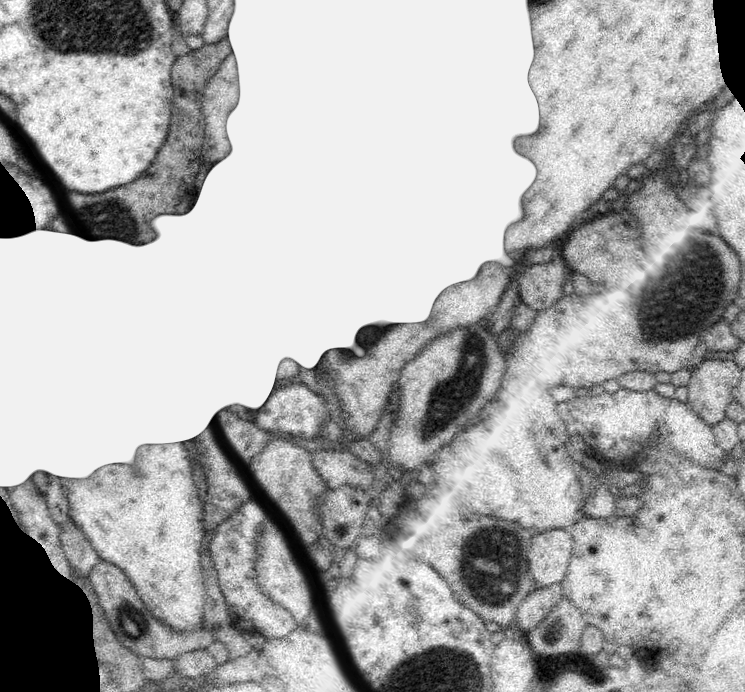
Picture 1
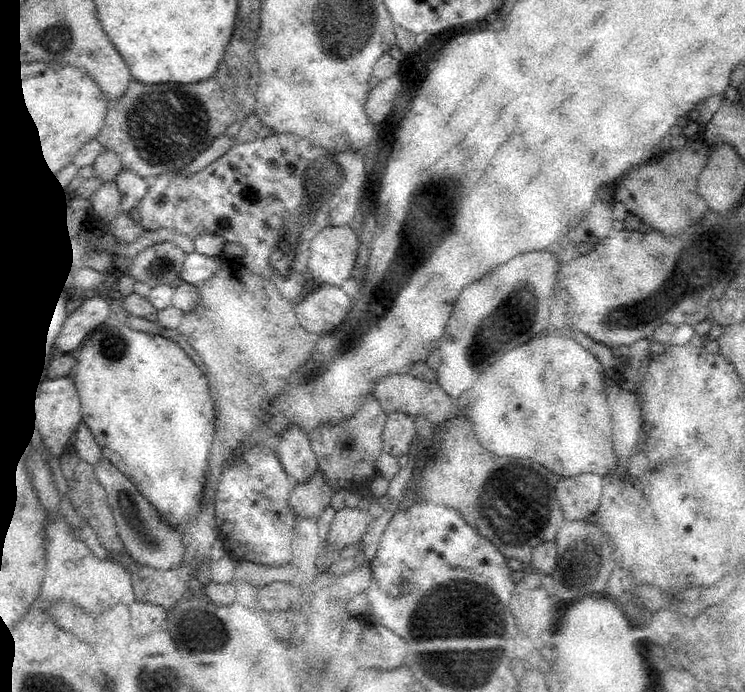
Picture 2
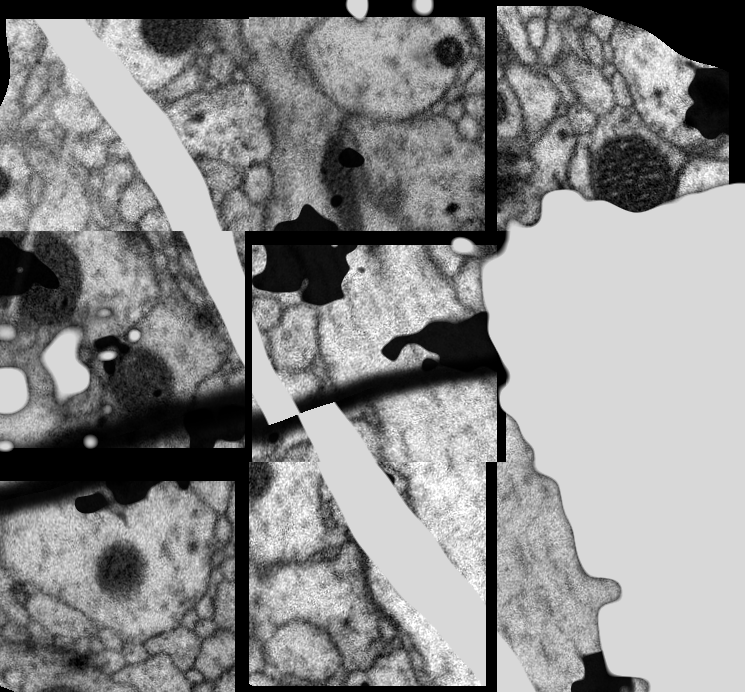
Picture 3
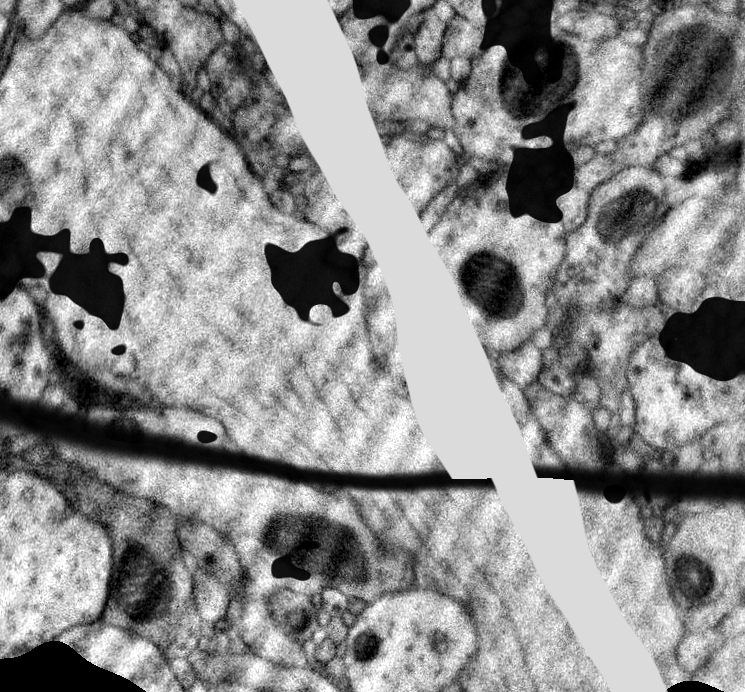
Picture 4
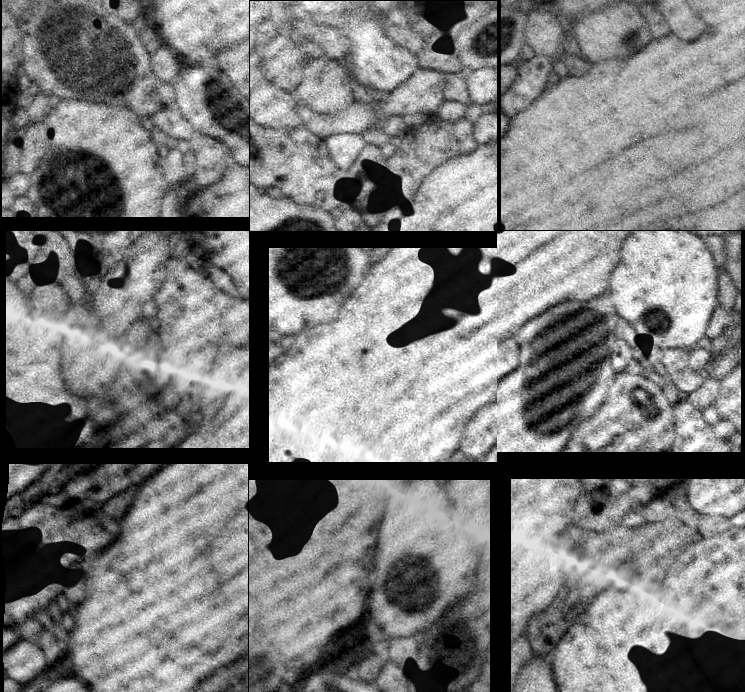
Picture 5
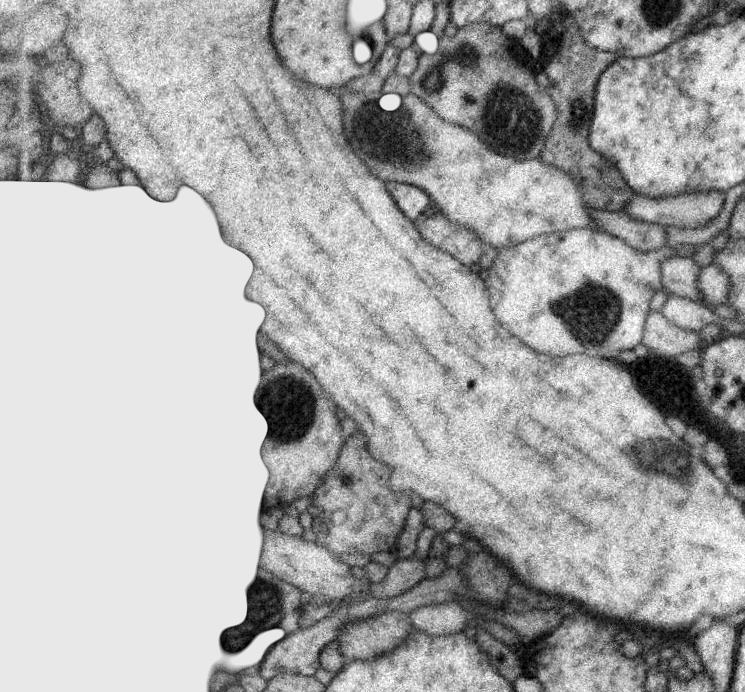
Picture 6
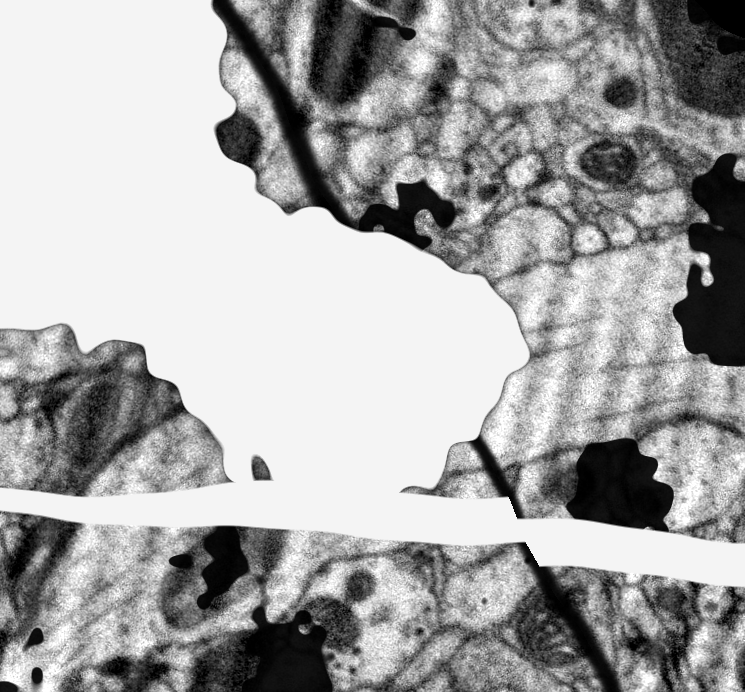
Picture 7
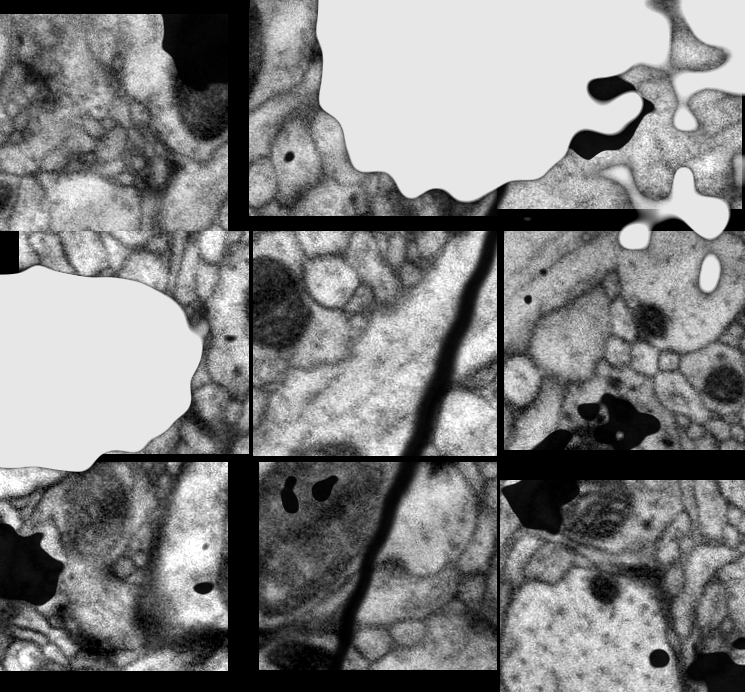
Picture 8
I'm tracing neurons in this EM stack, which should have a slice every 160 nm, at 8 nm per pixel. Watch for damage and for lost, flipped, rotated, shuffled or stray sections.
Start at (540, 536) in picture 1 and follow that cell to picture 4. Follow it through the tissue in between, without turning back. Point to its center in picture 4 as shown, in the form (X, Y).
(570, 202)

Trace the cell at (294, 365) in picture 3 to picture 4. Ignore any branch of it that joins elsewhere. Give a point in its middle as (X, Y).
(525, 363)

